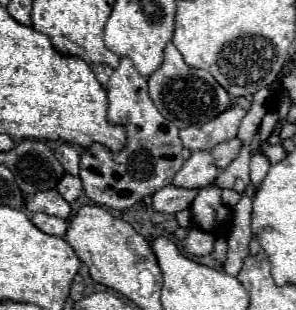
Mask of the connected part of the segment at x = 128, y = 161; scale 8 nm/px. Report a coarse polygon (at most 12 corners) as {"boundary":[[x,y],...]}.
{"boundary":[[128,57],[108,81],[118,155],[92,145],[80,179],[92,203],[128,209],[182,167],[178,127]]}

